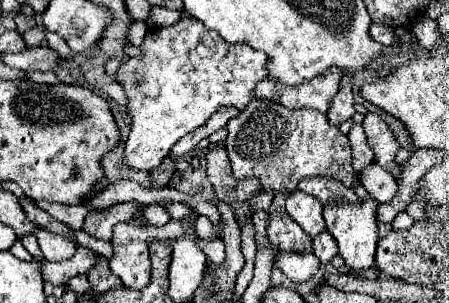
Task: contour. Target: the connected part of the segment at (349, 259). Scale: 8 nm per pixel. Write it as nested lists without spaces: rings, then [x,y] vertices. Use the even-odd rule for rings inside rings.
[[[373,197],[359,199],[359,203],[335,203],[325,207],[323,217],[327,223],[327,231],[335,237],[339,245],[339,255],[345,259],[347,267],[351,267],[353,273],[359,273],[363,269],[371,269],[375,261],[375,249],[377,249],[377,207],[379,201]]]

